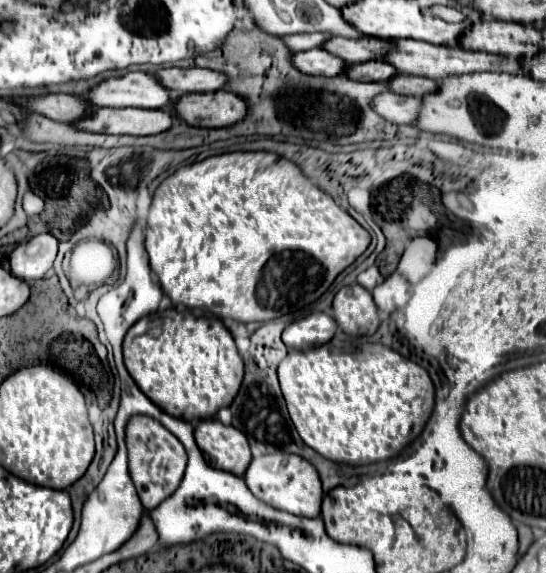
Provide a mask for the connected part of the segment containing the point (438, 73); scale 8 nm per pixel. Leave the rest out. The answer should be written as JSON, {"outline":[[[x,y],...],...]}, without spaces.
{"outline":[[[386,39],[386,43],[398,43],[398,51],[386,59],[386,63],[398,67],[400,73],[408,75],[420,75],[428,79],[444,79],[446,75],[460,75],[460,73],[474,73],[474,71],[496,71],[496,73],[514,73],[520,75],[522,67],[518,61],[504,59],[502,55],[492,55],[492,53],[482,53],[482,51],[468,51],[468,49],[456,49],[456,47],[438,47],[426,41],[416,41],[416,39]]]}

